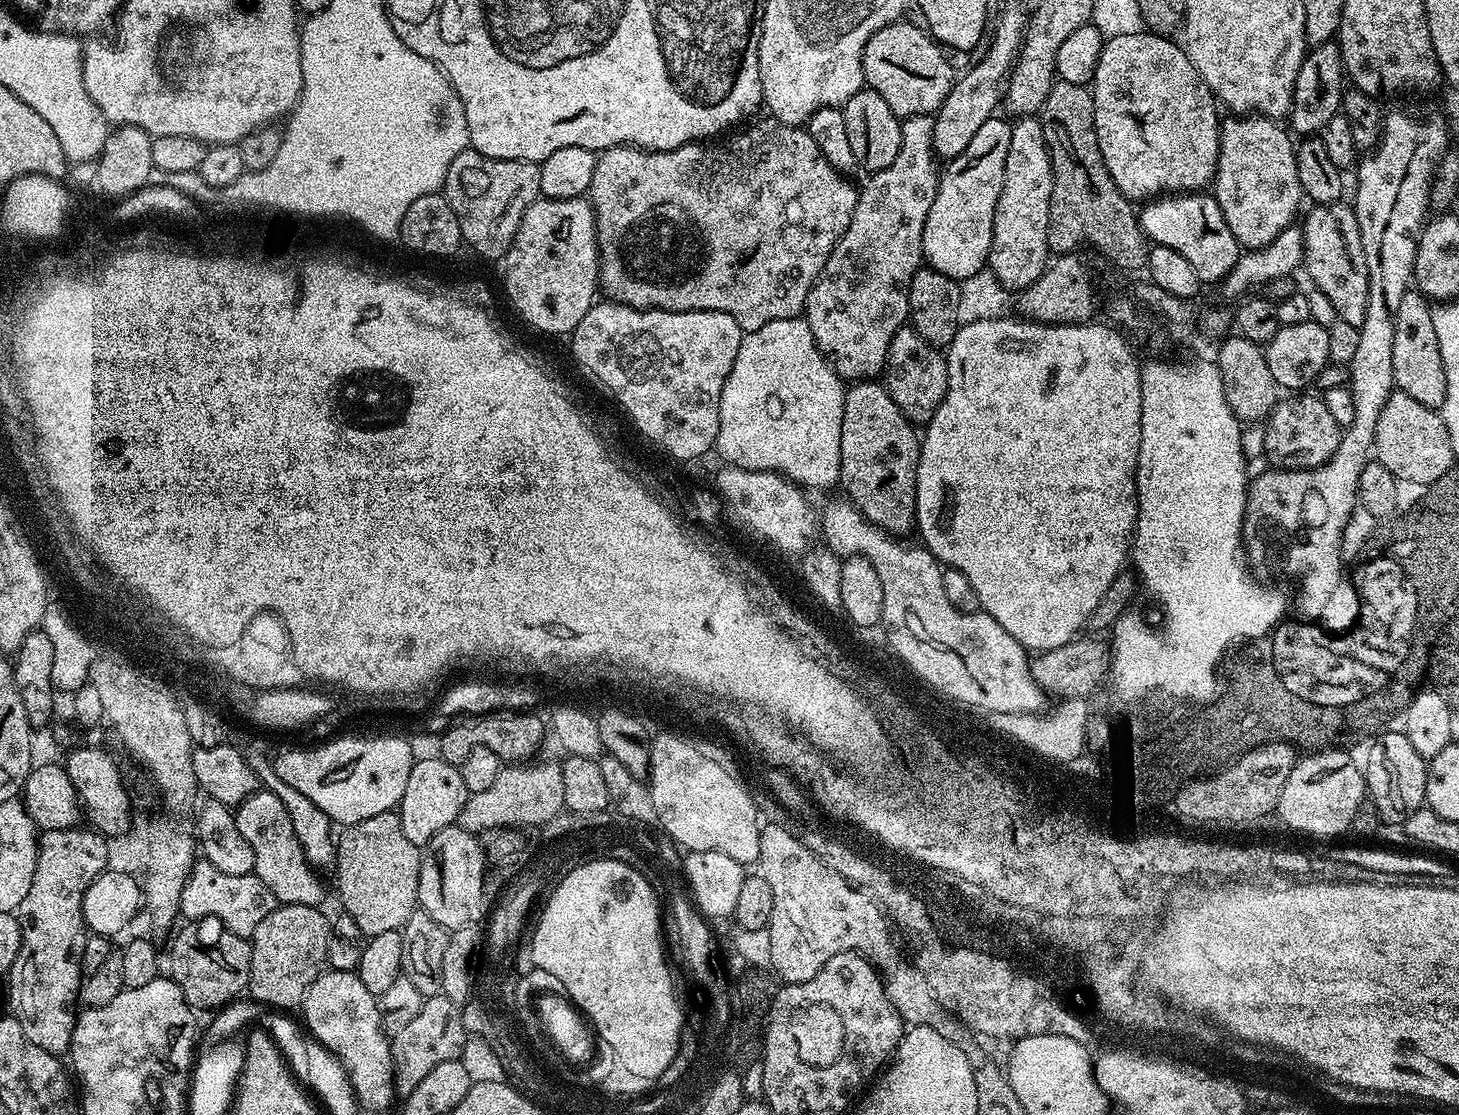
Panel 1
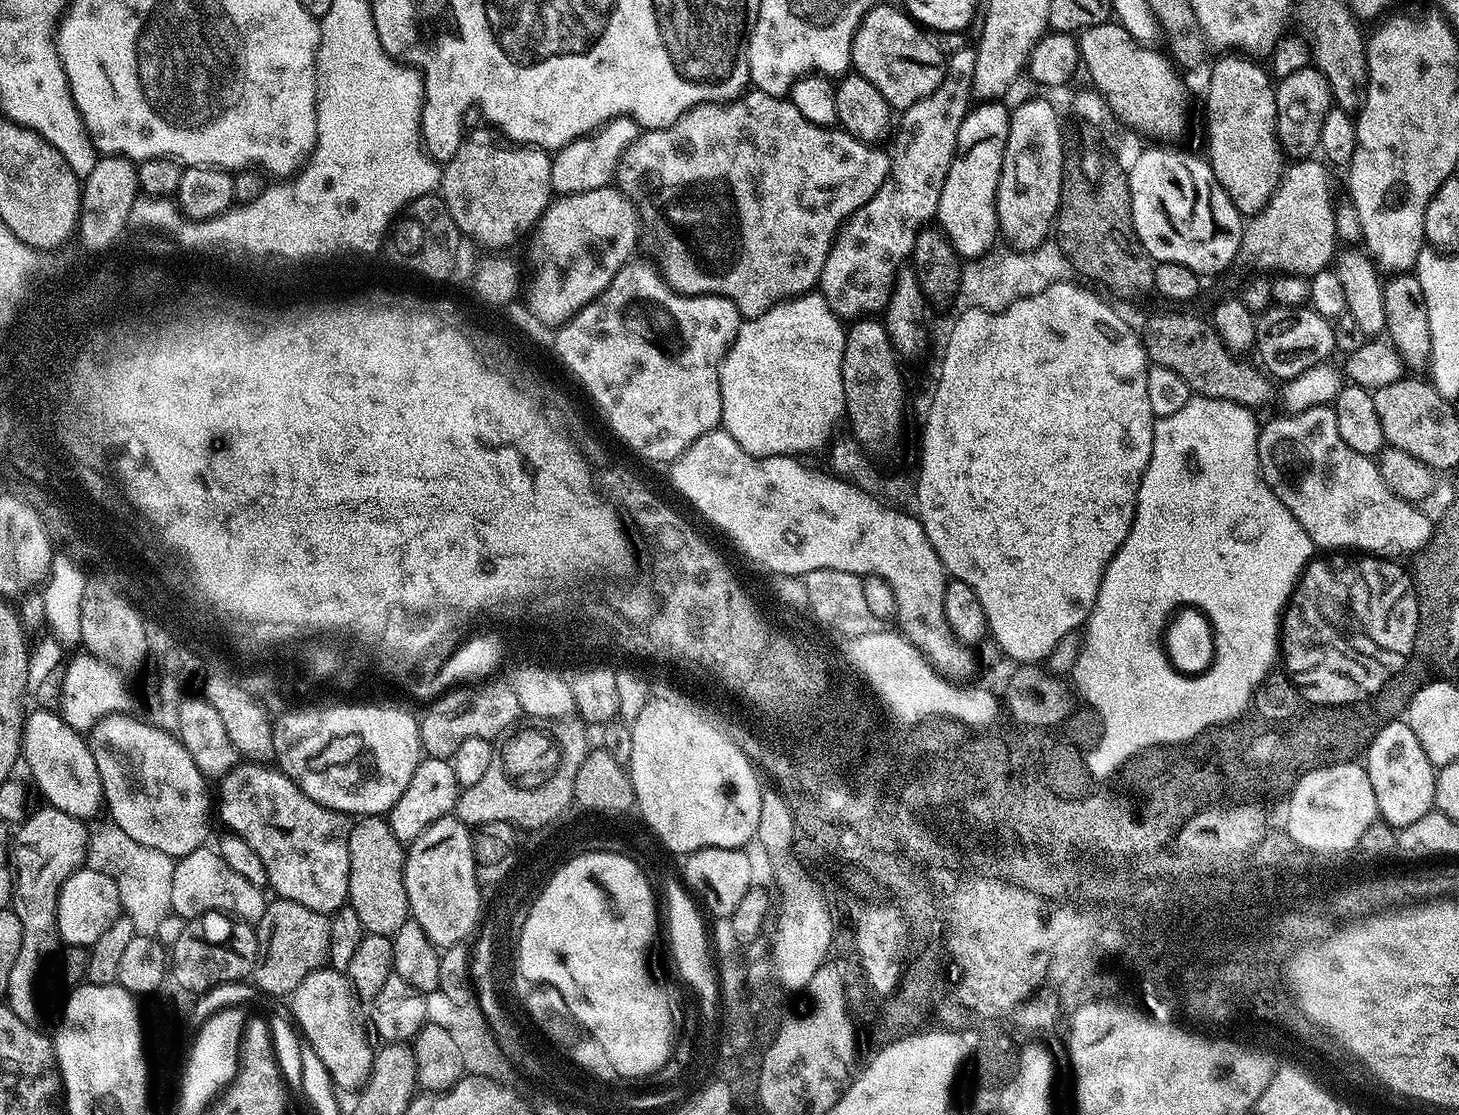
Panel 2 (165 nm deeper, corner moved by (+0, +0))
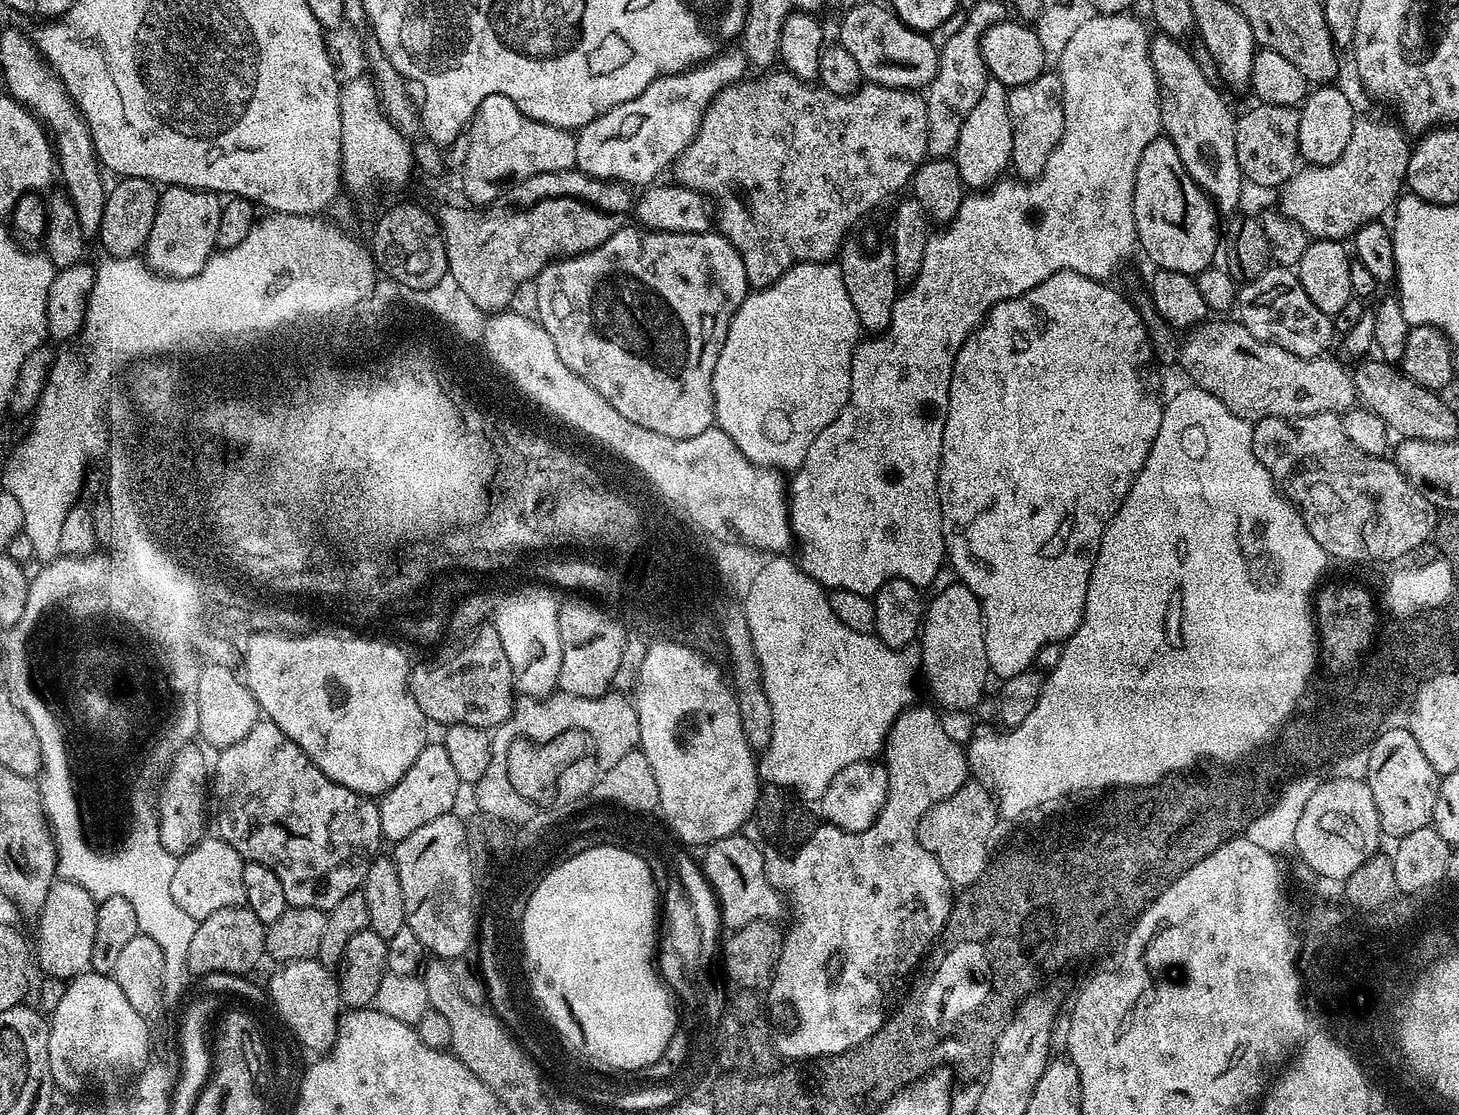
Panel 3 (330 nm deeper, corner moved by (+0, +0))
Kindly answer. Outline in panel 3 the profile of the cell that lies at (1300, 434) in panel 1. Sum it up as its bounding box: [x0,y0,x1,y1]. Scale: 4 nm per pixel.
[1252,413,1438,564]

